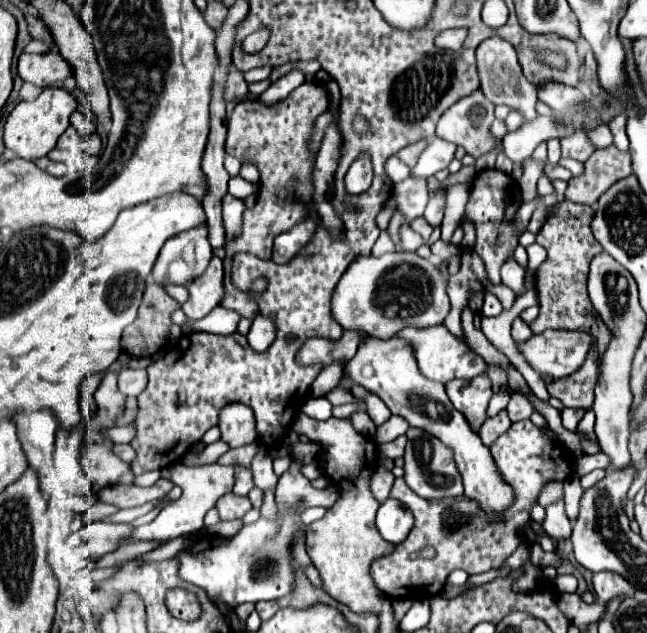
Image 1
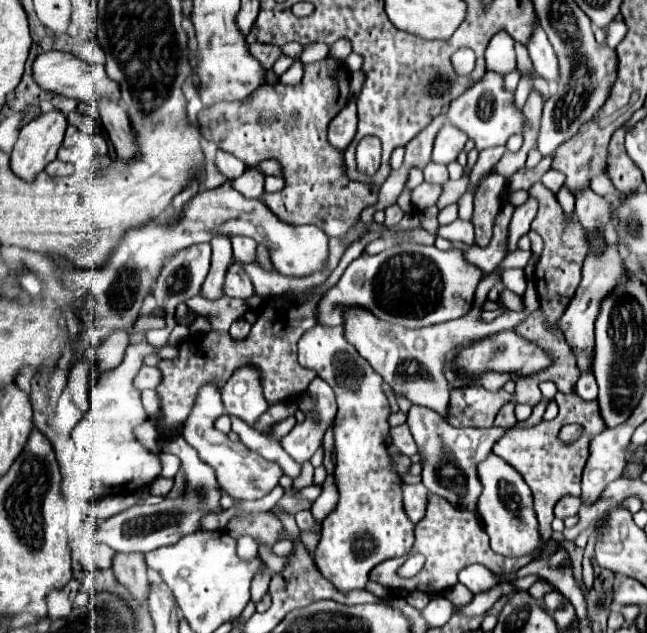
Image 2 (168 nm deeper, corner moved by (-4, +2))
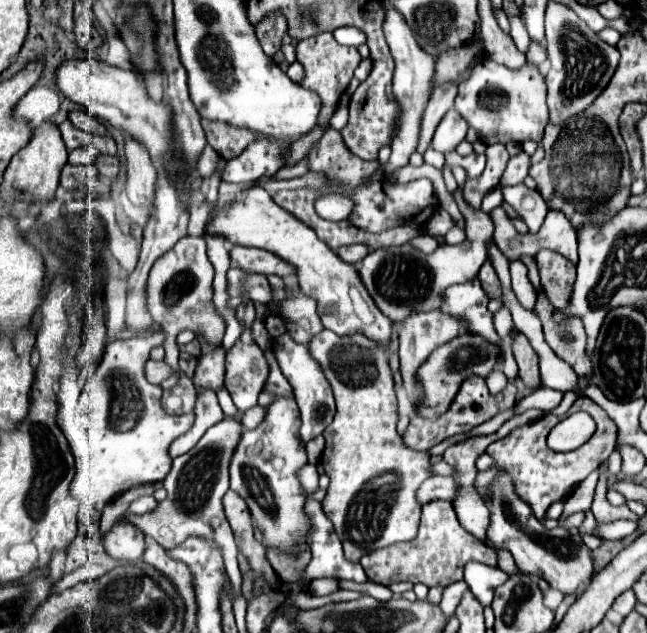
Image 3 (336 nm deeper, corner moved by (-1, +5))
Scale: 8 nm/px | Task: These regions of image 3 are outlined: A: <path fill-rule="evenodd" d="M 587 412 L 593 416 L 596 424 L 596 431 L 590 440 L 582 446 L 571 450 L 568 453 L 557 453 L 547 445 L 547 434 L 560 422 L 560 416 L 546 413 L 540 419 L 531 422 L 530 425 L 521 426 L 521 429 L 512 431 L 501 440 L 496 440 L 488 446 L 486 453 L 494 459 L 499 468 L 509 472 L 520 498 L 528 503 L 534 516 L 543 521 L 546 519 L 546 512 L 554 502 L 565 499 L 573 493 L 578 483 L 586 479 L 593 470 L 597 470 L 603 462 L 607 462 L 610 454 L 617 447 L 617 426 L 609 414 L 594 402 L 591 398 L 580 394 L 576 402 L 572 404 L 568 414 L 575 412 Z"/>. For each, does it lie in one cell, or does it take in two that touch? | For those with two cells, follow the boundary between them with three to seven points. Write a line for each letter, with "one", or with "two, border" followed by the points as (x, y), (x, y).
A: one

